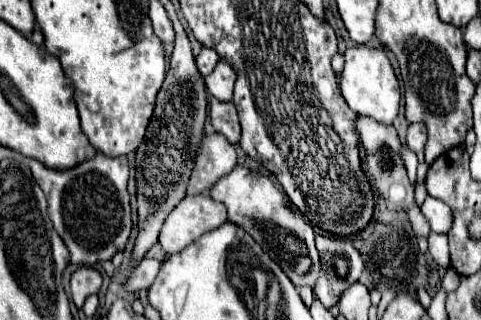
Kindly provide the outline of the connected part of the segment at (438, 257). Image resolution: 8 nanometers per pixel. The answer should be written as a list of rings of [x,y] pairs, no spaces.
[[[429,234],[429,254],[433,258],[433,262],[441,268],[447,270],[451,266],[449,262],[449,246],[447,246],[447,234]]]

